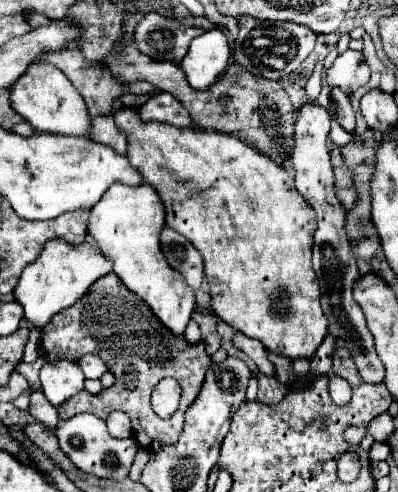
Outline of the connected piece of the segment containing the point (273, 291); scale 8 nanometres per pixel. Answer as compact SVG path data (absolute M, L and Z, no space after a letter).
M119 109L113 117L129 139L127 157L131 165L139 167L145 183L159 193L165 205L165 225L187 237L201 253L215 315L247 337L259 339L267 351L291 361L311 359L329 333L329 321L319 303L319 279L311 265L317 217L295 191L293 177L235 135L139 123L139 113L133 109Z

